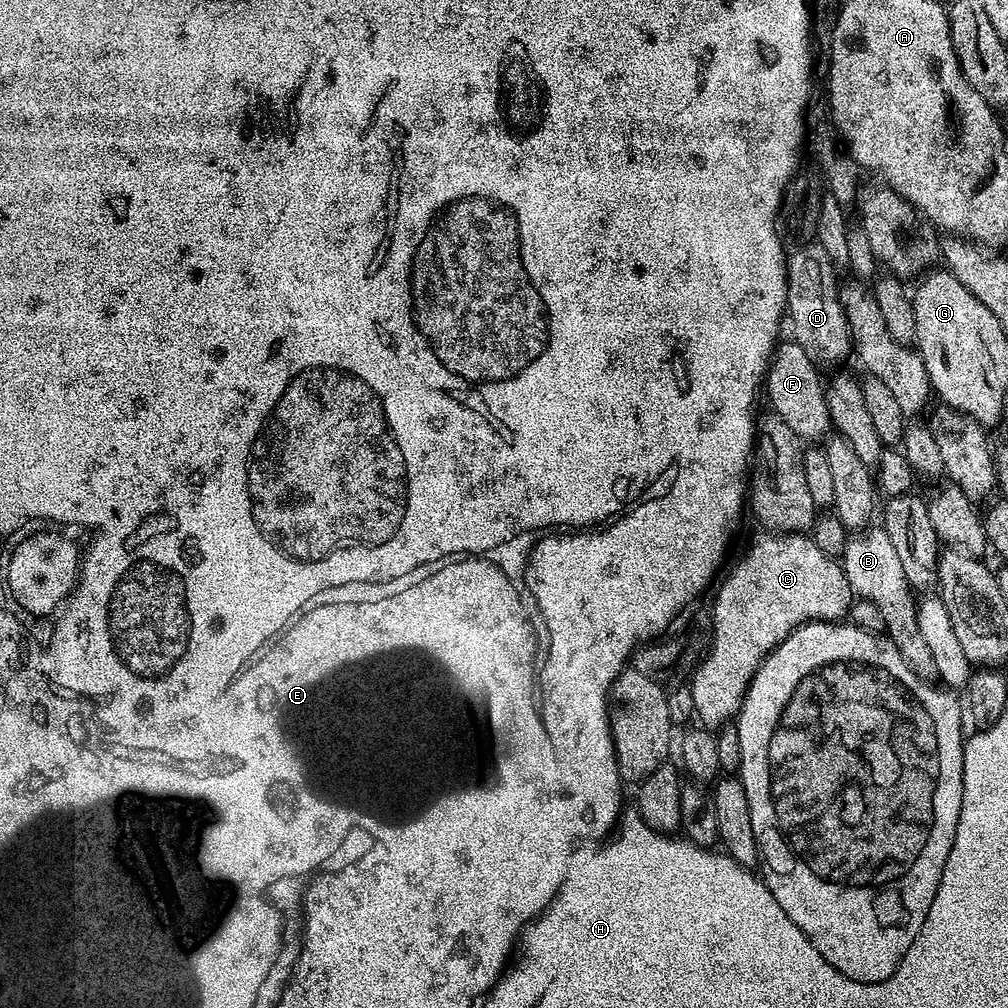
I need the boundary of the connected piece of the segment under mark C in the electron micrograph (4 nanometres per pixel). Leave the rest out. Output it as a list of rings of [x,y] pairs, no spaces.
[[[767,530],[757,531],[757,536],[748,544],[748,549],[737,558],[727,569],[728,577],[724,581],[719,581],[720,589],[716,592],[716,597],[712,600],[712,632],[710,631],[710,643],[703,653],[702,659],[695,665],[696,673],[690,679],[690,687],[692,689],[692,711],[698,717],[699,723],[709,730],[719,729],[722,725],[731,721],[733,717],[739,713],[740,707],[744,704],[744,695],[748,693],[750,682],[754,678],[756,671],[760,669],[760,663],[765,660],[771,652],[773,652],[779,644],[789,636],[795,628],[801,628],[804,624],[810,624],[817,620],[827,620],[829,622],[840,622],[849,615],[854,599],[854,593],[850,582],[844,573],[843,563],[835,556],[827,556],[822,554],[822,550],[818,550],[818,546],[813,542],[811,535],[801,534],[799,532],[770,532]]]

